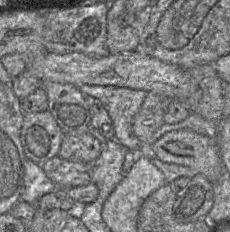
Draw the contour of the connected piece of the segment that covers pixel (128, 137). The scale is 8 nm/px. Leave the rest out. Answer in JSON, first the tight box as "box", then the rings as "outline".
{"box":[78,84,147,151],"outline":[[[87,84],[78,88],[84,95],[93,96],[102,102],[112,120],[115,140],[129,151],[140,151],[142,142],[134,135],[132,124],[147,92],[125,87]]]}

